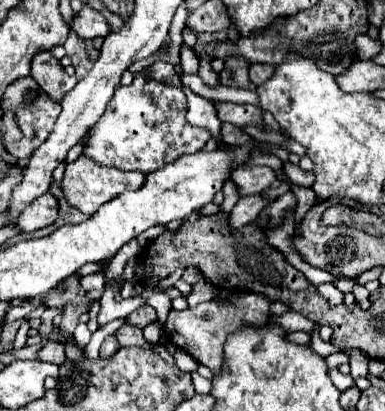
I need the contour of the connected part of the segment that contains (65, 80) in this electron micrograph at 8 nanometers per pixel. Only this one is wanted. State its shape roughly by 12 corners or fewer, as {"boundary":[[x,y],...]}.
{"boundary":[[41,51],[31,77],[53,101],[77,85],[63,65]]}

